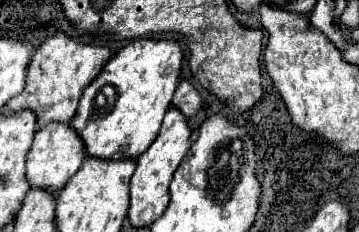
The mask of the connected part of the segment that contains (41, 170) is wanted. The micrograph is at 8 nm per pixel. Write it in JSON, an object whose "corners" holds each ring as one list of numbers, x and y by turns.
{"corners":[[49,122,35,134,33,146,27,156,27,180,33,188,45,188,55,194,79,170,81,162,85,160,85,154,87,150,83,148,83,138,75,134,75,128,71,126,71,122,67,126,59,122]]}

